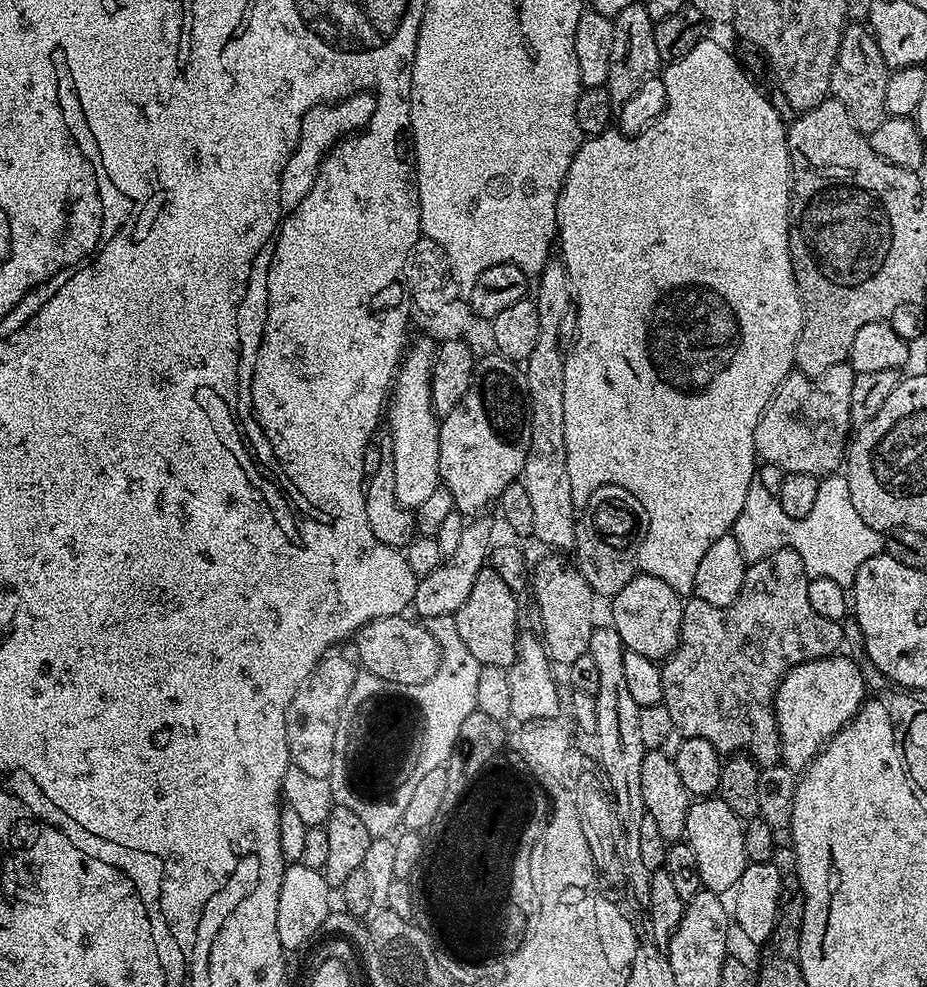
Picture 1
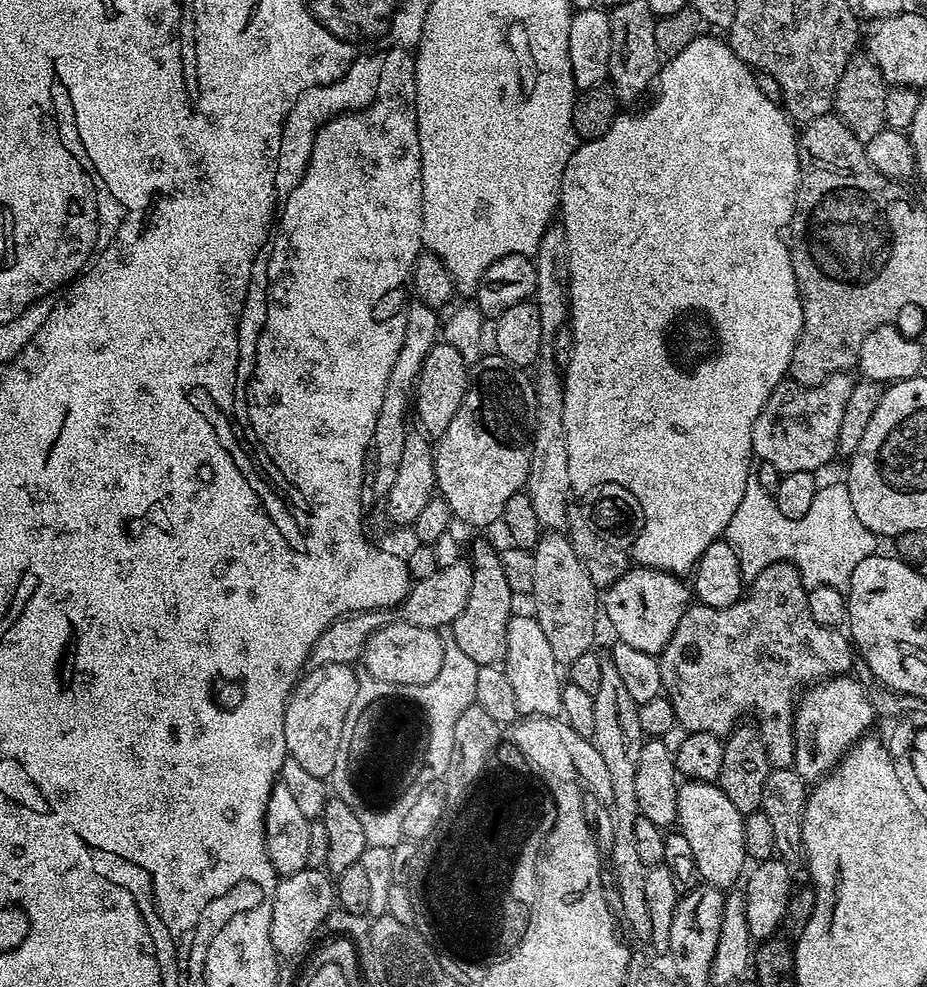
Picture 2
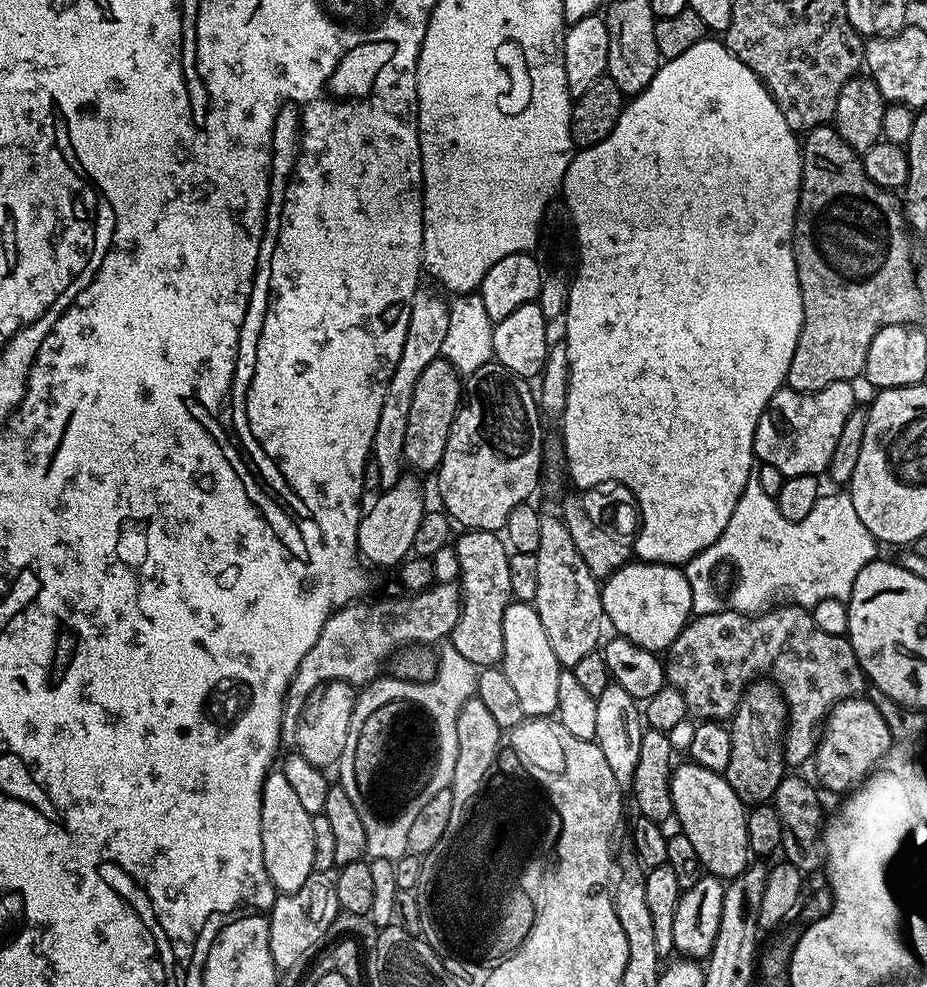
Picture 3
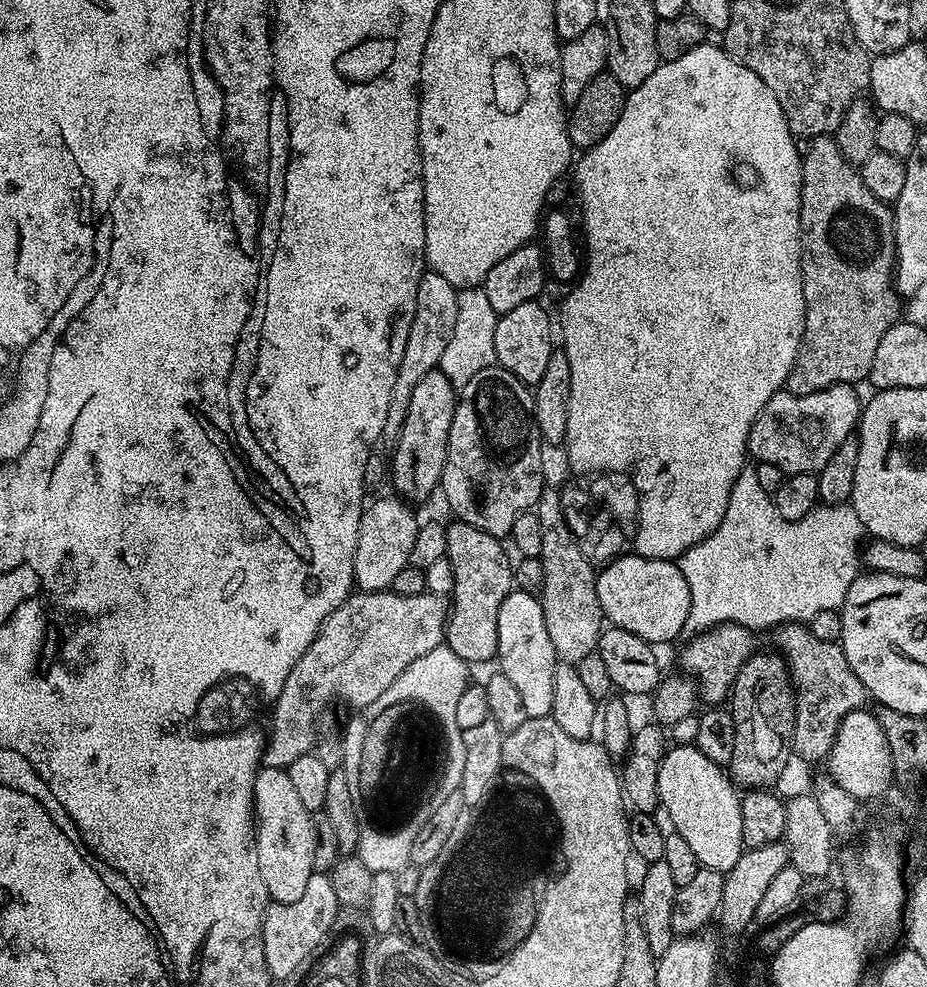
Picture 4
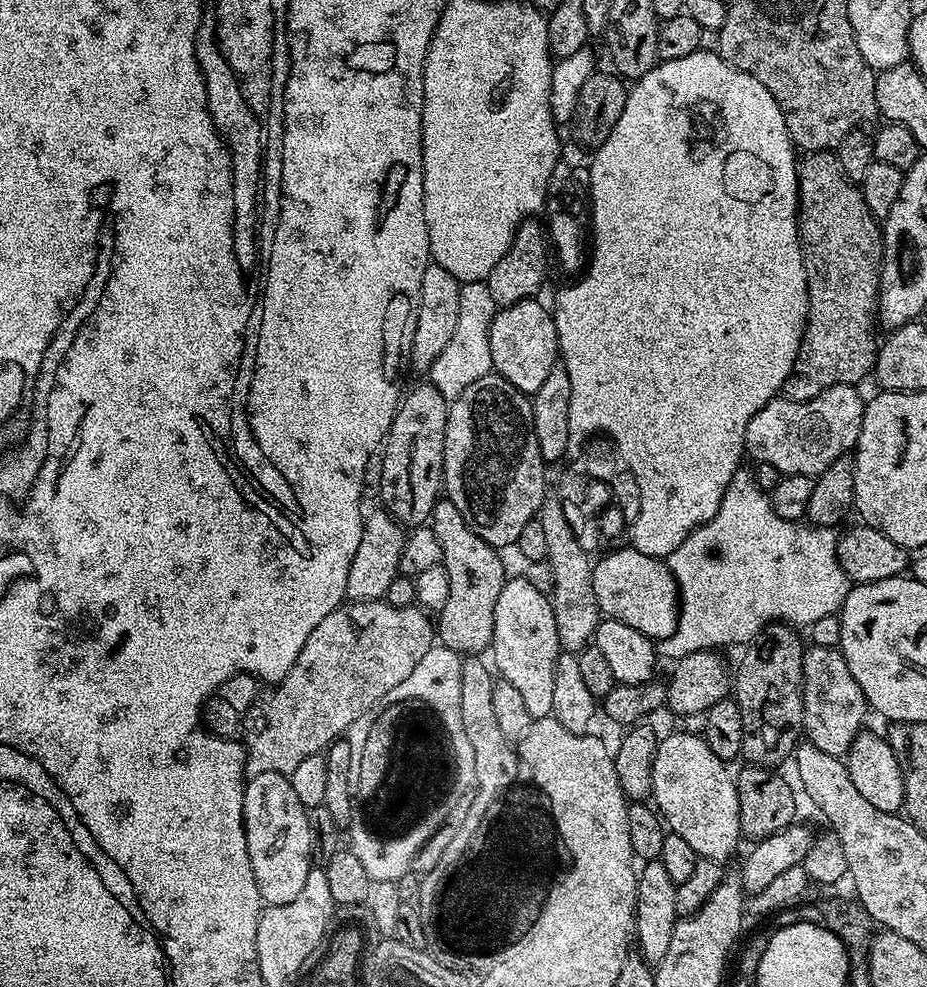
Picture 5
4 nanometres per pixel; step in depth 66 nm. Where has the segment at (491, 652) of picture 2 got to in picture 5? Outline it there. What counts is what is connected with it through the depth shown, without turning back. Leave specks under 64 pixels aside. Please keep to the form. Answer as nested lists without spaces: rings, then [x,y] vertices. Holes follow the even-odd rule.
[[[446,498],[437,500],[430,517],[430,526],[434,534],[438,534],[438,542],[442,546],[444,569],[450,578],[450,595],[446,597],[446,606],[438,613],[438,640],[441,645],[461,654],[480,654],[480,651],[491,649],[494,634],[494,606],[498,602],[498,594],[502,594],[502,586],[506,579],[504,564],[500,561],[501,553],[492,548],[470,526],[466,526],[466,518],[458,514],[458,506]]]

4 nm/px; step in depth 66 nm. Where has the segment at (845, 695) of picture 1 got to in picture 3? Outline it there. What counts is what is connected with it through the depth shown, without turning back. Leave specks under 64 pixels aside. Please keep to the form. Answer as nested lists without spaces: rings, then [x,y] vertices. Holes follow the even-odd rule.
[[[857,694],[835,704],[828,712],[828,718],[819,733],[814,753],[816,776],[832,792],[842,794],[855,788],[885,759],[892,744],[886,718],[882,718],[875,702],[871,699],[863,700],[864,698]]]

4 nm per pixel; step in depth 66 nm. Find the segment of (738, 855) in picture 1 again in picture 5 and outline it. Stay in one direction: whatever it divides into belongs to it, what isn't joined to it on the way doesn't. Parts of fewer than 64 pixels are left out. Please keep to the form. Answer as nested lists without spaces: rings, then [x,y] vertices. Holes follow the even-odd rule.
[[[677,730],[673,736],[659,741],[654,754],[652,767],[652,795],[655,807],[658,809],[665,825],[678,838],[682,838],[696,851],[696,855],[705,860],[728,862],[736,852],[736,847],[742,844],[740,834],[740,815],[738,814],[738,790],[733,773],[728,773],[729,765],[706,746],[703,736],[695,736],[683,730]]]

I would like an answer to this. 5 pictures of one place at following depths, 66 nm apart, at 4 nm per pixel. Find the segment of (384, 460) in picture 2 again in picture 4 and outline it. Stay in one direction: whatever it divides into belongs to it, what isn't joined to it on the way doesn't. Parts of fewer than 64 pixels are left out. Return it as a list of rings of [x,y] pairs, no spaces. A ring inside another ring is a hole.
[[[428,270],[418,282],[418,298],[414,310],[414,322],[410,322],[410,334],[406,338],[406,350],[402,350],[402,362],[398,366],[398,378],[394,378],[394,390],[390,390],[390,410],[386,410],[384,436],[395,438],[406,422],[406,410],[410,410],[410,398],[414,395],[414,386],[426,378],[428,372],[440,367],[440,359],[445,353],[446,344],[457,325],[458,289],[450,286],[442,274]]]

